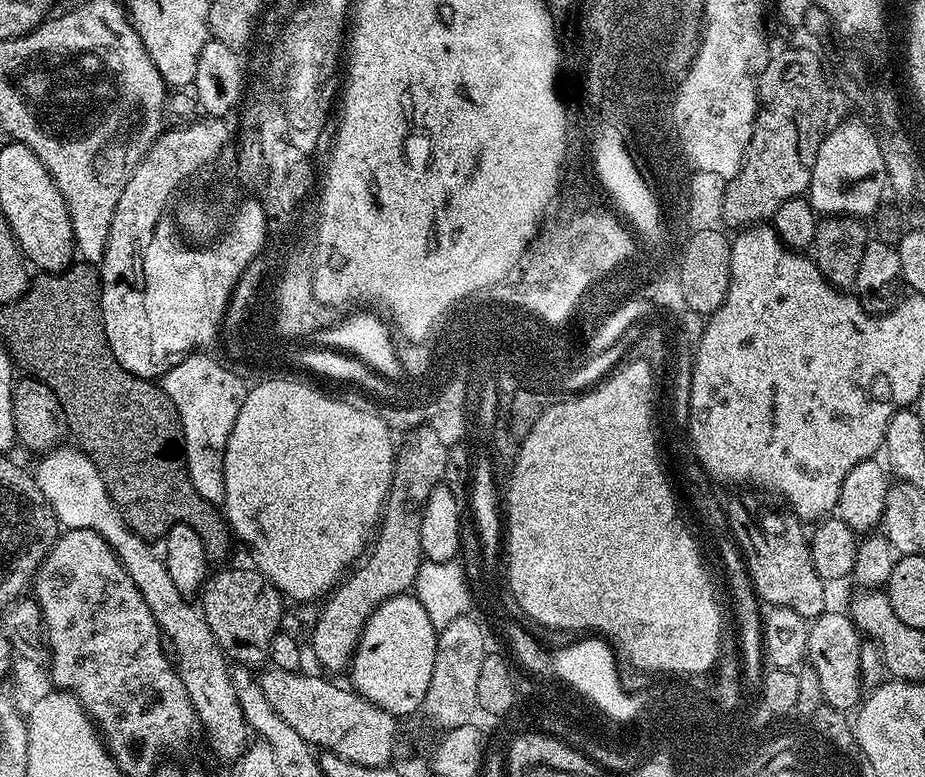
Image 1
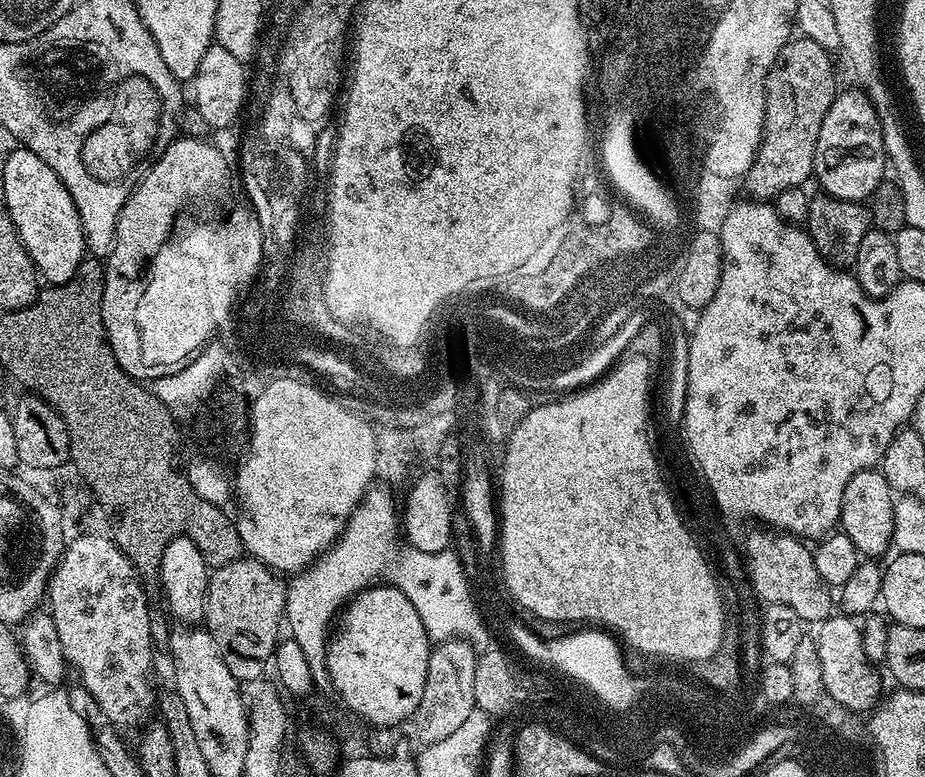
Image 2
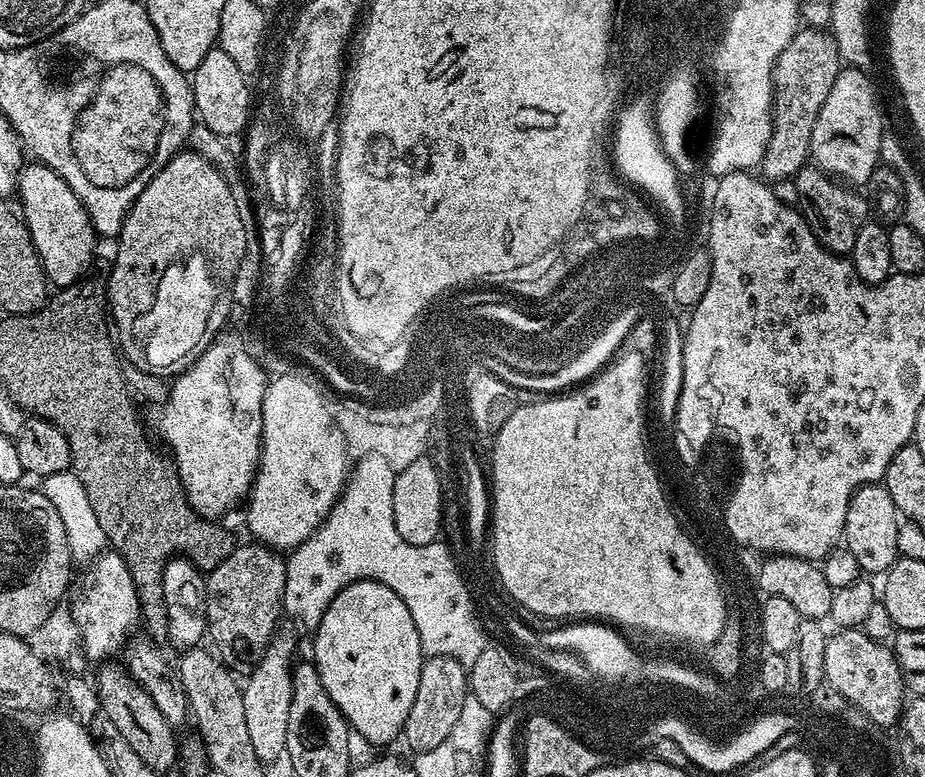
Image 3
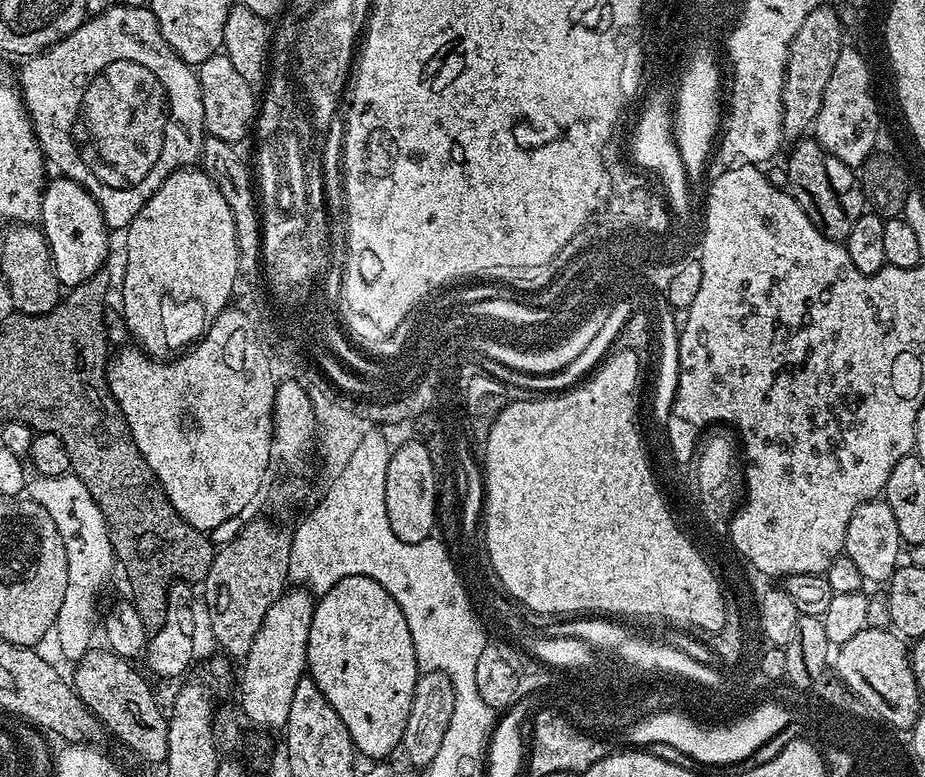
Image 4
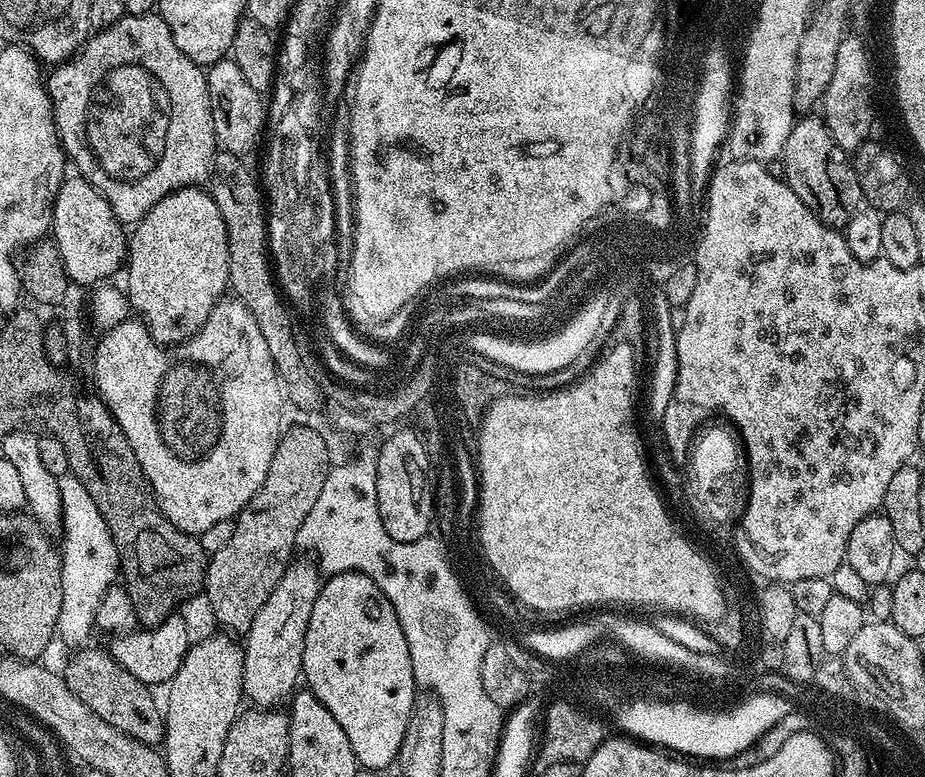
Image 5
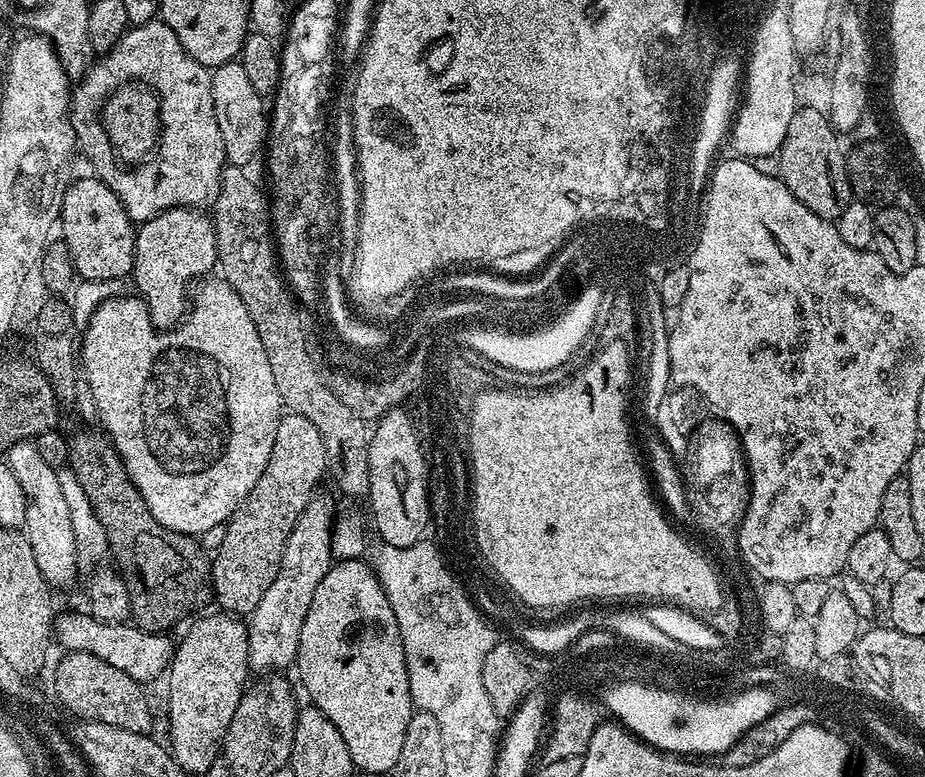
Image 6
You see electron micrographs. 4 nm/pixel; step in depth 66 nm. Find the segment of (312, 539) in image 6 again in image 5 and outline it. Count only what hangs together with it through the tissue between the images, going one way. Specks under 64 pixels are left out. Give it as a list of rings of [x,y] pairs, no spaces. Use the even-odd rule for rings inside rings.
[[[297,559],[289,564],[282,582],[274,586],[274,594],[266,598],[262,610],[254,614],[254,622],[246,633],[248,644],[244,650],[244,694],[258,708],[276,708],[297,691],[304,663],[302,650],[306,646],[306,626],[310,626],[310,614],[322,583],[322,573],[315,563]]]

